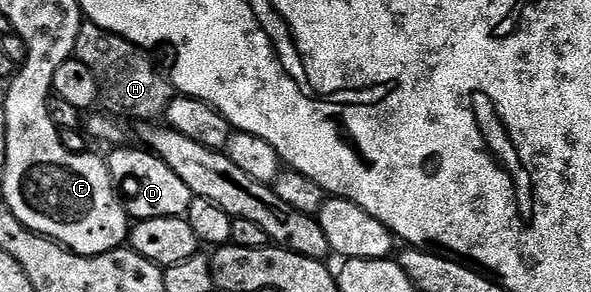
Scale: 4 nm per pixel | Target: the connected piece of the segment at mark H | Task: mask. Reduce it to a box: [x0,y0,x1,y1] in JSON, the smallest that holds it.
[75,21,175,121]

